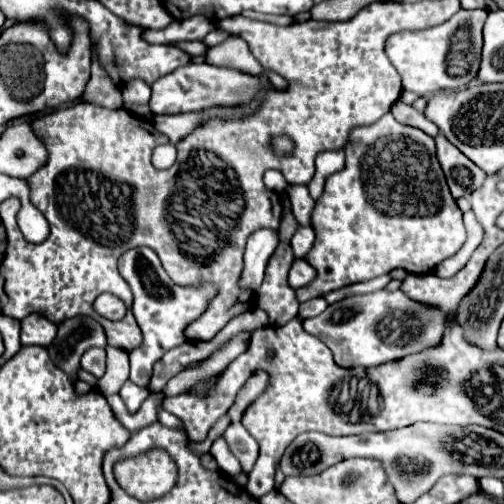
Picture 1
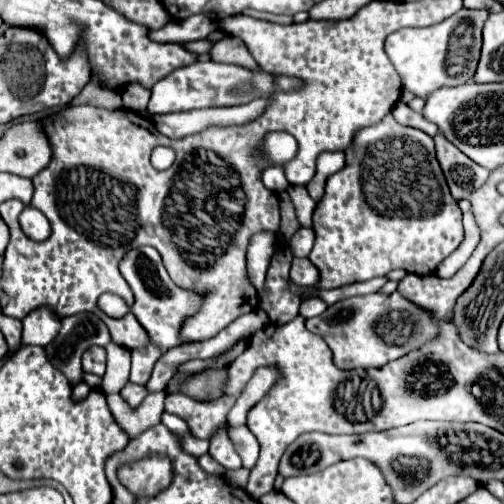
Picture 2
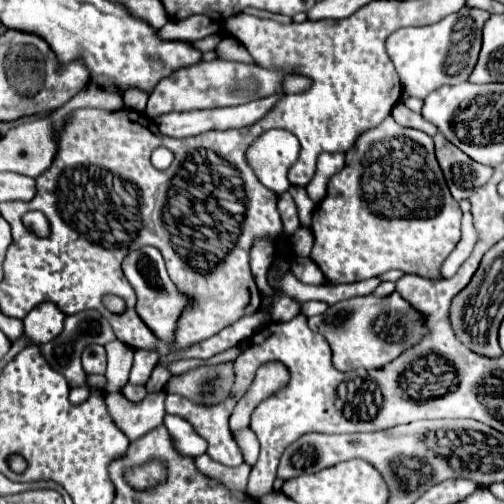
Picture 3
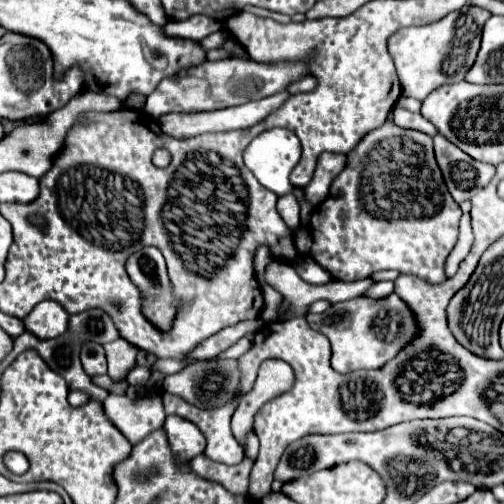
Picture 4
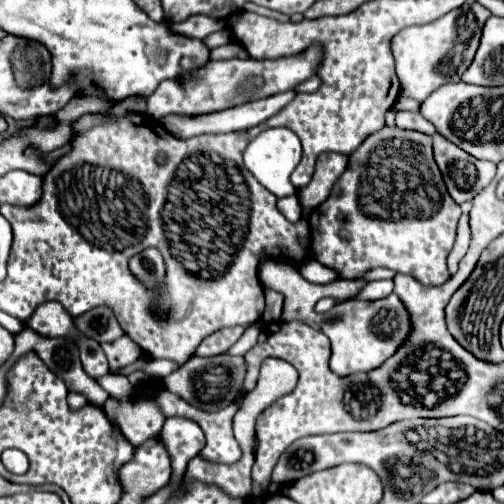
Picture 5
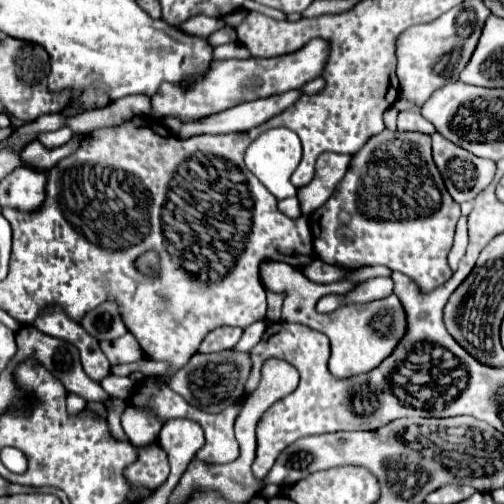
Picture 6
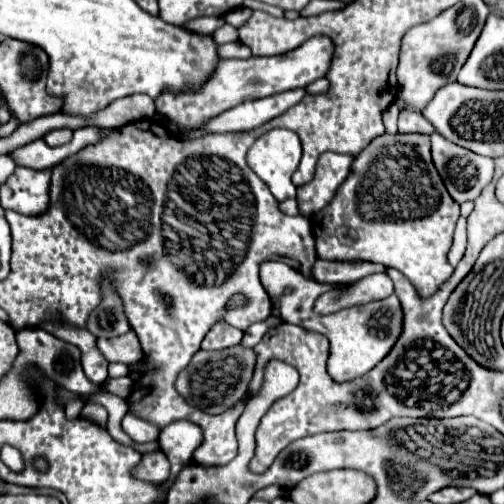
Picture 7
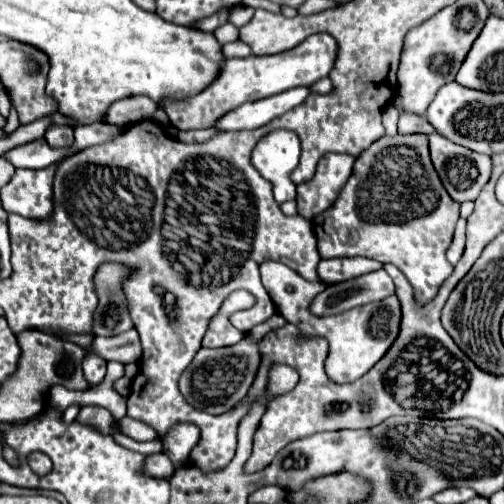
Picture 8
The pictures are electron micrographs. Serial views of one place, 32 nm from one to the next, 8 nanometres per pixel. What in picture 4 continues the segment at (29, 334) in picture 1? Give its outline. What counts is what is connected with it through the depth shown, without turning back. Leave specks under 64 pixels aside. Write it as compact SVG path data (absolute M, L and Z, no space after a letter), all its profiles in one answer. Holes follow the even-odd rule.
M40 302L30 316L26 316L24 326L34 336L48 340L52 336L60 336L68 332L68 312L58 302Z

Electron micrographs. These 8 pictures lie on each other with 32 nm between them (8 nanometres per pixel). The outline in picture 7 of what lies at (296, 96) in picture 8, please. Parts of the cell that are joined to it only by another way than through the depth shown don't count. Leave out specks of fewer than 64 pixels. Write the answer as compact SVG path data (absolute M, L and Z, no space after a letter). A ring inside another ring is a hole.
M304 88L288 90L282 94L274 94L270 98L260 98L248 104L238 104L232 112L224 112L218 120L208 124L208 132L240 132L240 130L254 130L268 120L284 114L288 108L296 106L306 96Z

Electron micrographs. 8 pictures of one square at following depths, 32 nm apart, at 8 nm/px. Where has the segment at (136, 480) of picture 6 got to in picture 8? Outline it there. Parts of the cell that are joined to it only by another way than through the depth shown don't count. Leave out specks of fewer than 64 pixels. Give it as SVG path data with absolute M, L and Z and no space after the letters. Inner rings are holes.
M164 452L152 454L152 456L146 456L146 472L150 472L152 476L170 478L174 472L174 464L170 462L170 458Z

